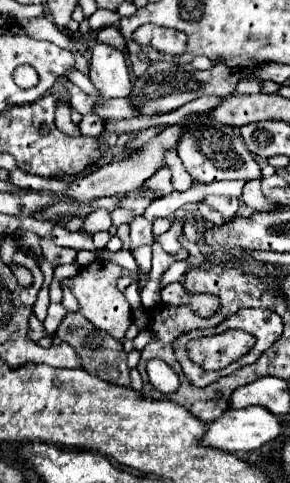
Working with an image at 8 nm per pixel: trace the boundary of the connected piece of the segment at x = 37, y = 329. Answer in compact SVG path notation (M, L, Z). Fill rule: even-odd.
M35 314L31 316L31 322L29 322L29 338L31 340L35 340L35 342L39 342L41 338L45 338L45 336L49 336L47 332L45 332L45 328L43 328L43 324L35 318Z

